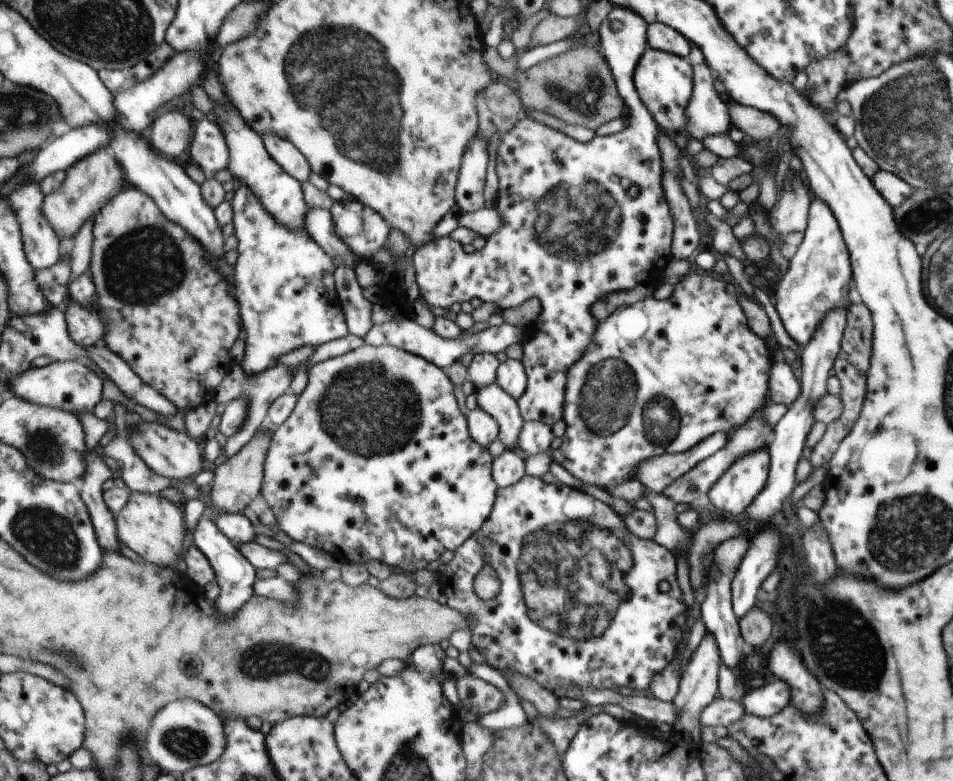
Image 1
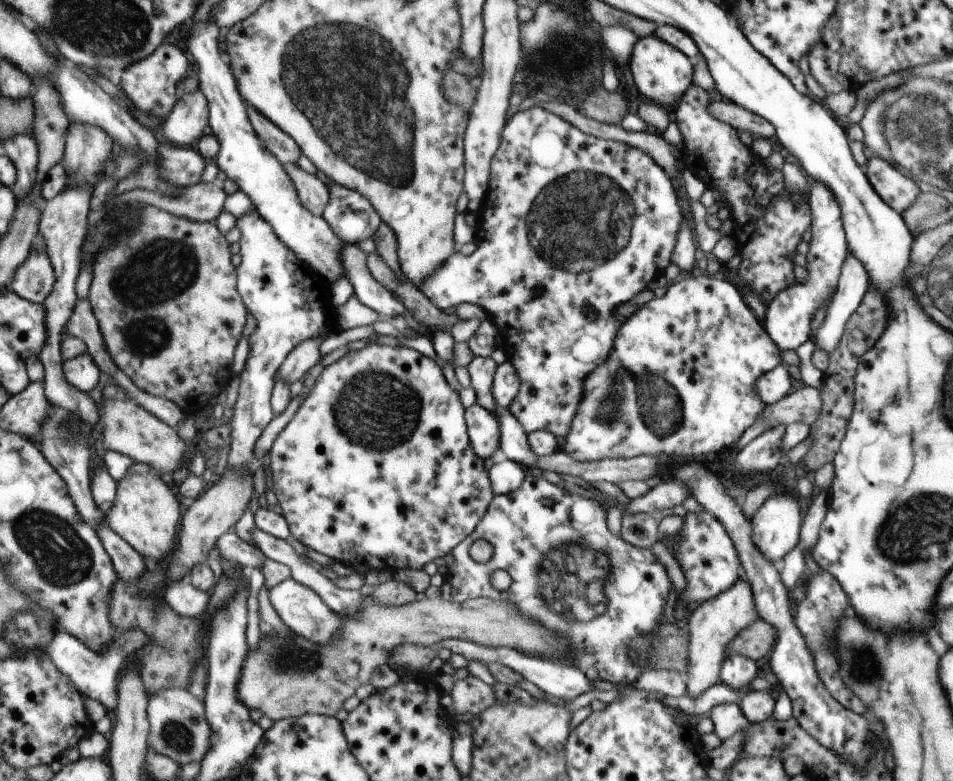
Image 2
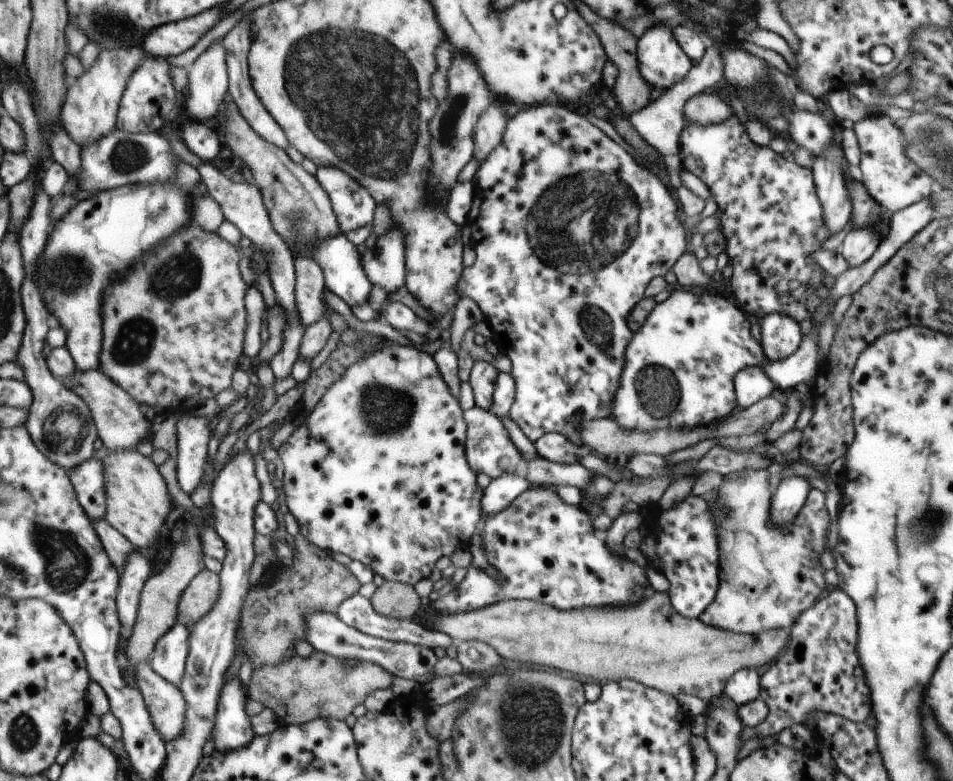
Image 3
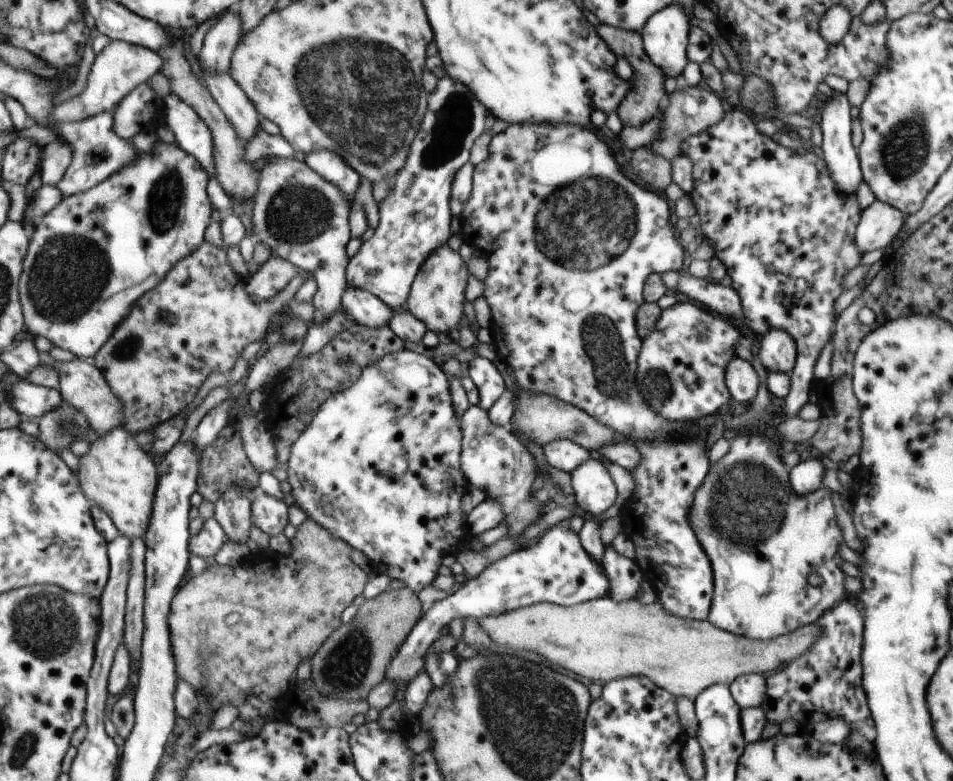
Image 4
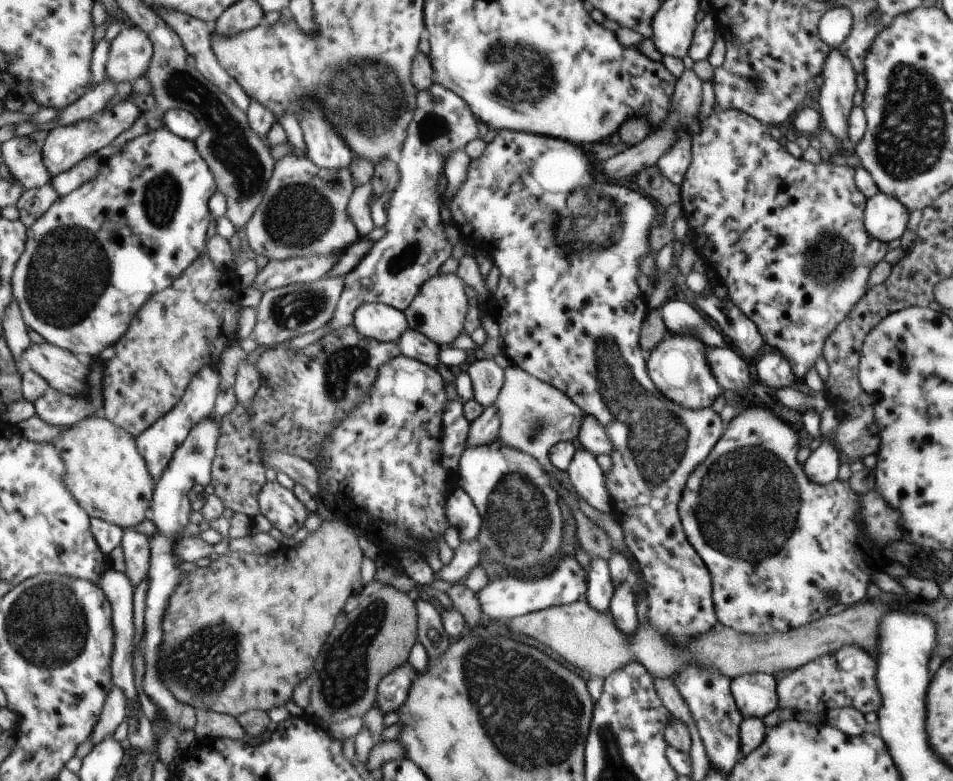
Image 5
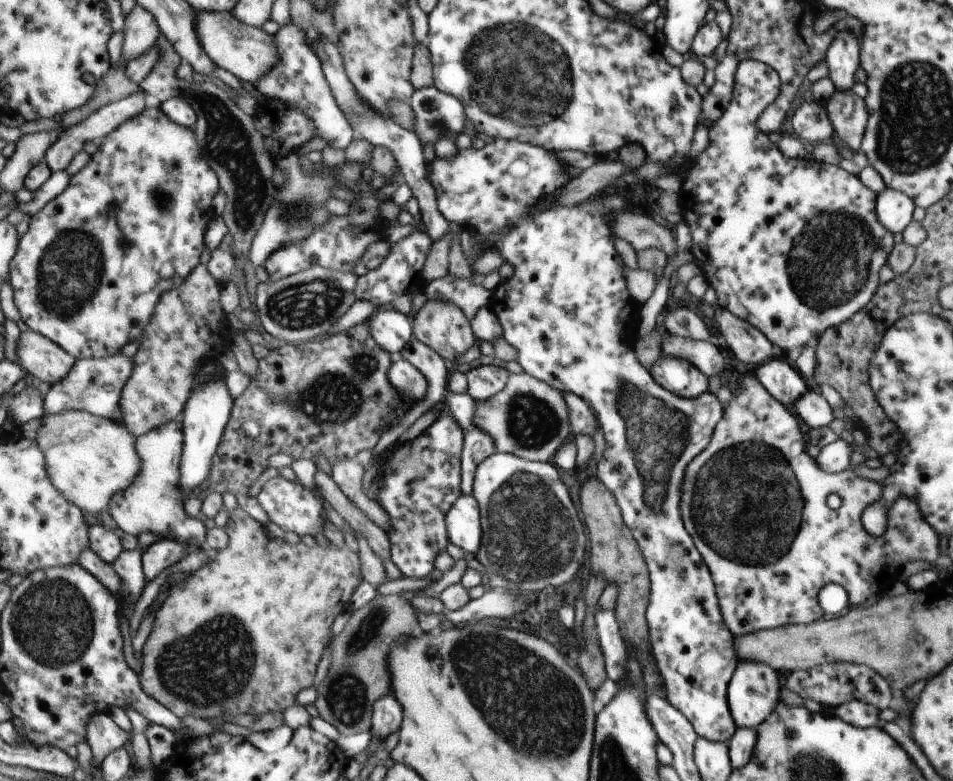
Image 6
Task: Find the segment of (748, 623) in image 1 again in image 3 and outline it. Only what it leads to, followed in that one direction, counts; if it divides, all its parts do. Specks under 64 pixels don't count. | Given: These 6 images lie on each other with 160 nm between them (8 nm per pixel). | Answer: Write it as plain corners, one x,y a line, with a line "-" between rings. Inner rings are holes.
653,591
651,596
643,597
631,607
583,607
564,611
539,601
509,599
444,617
429,617
419,611
415,620
423,628
442,632
456,643
470,640
484,642
500,659
551,666
568,670
571,674
591,676
595,681
629,679
672,697
686,694
706,703
722,694
725,683
735,672
759,668
775,661
789,641
788,629
761,631
755,636
721,630
698,618
683,618
672,607
668,593
658,591
-
313,652
308,658
295,655
292,660
286,660
280,665
264,666
254,670
249,685
249,697
259,701
265,708
272,708
279,718
280,724
301,725
323,717
347,720
353,714
353,708
365,700
373,690
389,688
393,682
391,673
383,672
376,664
361,660
347,660
323,652

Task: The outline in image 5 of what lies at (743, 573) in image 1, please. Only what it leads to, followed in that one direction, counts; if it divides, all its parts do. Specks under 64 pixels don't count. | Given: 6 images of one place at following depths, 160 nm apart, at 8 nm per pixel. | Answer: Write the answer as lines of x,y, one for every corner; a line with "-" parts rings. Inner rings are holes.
822,441
804,461
804,473
810,481
824,485
837,476
839,468
838,450
832,443

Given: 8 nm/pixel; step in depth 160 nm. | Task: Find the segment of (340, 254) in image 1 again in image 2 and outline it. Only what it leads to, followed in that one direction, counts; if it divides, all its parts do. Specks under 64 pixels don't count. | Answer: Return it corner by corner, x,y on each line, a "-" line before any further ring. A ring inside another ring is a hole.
344,244
341,264
345,268
345,277
352,285
353,295
362,306
373,310
380,319
403,316
405,308
402,303
395,300
387,290
382,290
373,280
366,266
366,255
356,245

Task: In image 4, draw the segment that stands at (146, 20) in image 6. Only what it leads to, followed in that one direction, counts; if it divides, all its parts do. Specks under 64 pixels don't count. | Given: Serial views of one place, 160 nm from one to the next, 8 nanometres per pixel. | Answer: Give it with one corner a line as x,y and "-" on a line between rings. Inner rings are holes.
114,40
96,55
83,92
53,107
48,123
79,122
103,111
114,111
134,88
155,76
163,66
164,58
158,52
146,46

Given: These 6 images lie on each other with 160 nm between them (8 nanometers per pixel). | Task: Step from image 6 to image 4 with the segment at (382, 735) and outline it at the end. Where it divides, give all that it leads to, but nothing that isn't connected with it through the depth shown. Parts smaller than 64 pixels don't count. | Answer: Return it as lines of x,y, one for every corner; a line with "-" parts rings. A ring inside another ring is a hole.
553,525
544,534
541,534
533,544
529,544
527,548
520,548
499,560
492,561
474,579
467,579
466,582
461,584
457,591
443,598
443,600
435,601
425,607
425,615
420,616
419,622
415,624
411,633
400,644
399,650
395,652
395,656
388,664
385,679
391,680
393,684
398,685
397,689
405,687
407,682
418,674
417,671
424,668
424,655
430,648
431,643
440,636
441,628
455,617
461,617
463,620
467,617
480,619
493,615
502,615
507,611
535,603
555,603
556,605
568,607
607,596
608,592
608,577
605,576
603,567
585,552
579,536
571,532
569,527
559,528
559,526

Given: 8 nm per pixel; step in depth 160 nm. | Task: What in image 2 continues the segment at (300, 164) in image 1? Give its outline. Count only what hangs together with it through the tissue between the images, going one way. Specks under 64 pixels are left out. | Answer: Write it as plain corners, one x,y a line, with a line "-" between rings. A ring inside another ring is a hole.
248,104
248,112
253,127
260,134
269,150
283,164
296,164
303,152
297,142
286,134
279,126
276,126
265,114
261,114
257,108

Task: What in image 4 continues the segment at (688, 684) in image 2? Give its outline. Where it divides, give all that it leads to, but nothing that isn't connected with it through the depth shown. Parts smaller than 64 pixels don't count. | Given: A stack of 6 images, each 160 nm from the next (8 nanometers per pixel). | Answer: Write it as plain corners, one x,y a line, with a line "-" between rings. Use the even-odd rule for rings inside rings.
735,435
729,440
729,448
723,458
719,458
713,466
709,466
709,476
705,476
705,484
700,484
693,493
691,506
688,508
687,520
699,546
704,550
707,556
712,572
712,597
710,609
706,620
717,628
724,629
727,632
734,633
737,636
749,637
750,639
769,640
778,636
793,632
796,628
804,627
806,624
813,623
825,612
831,609
833,604
841,602
841,588
843,588
843,572
839,568
841,558
837,554
839,544
843,542
841,530
835,520
835,510
831,502
831,491
826,487
819,487
810,493
796,495
788,479
788,470
783,467
782,458
778,455
778,446
781,448
781,442
776,444
763,435
-
816,572
823,579
821,586
811,586
807,582
807,574

